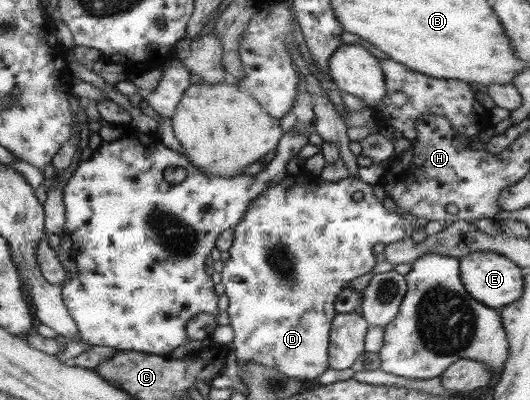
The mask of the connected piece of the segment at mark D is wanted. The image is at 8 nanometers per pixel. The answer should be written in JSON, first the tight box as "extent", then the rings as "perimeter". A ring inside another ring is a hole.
{"extent":[219,168,421,382],"perimeter":[[[303,168],[296,174],[285,170],[273,185],[247,204],[241,219],[231,228],[228,259],[219,273],[223,295],[228,298],[226,312],[234,333],[232,343],[236,364],[242,368],[256,362],[301,382],[317,379],[329,368],[327,348],[337,295],[349,286],[351,280],[372,269],[374,244],[387,245],[410,239],[410,234],[421,225],[420,220],[399,214],[387,204],[378,202],[372,193],[372,185],[356,177],[348,176],[328,183]],[[354,192],[362,192],[358,201],[352,199]]]}

